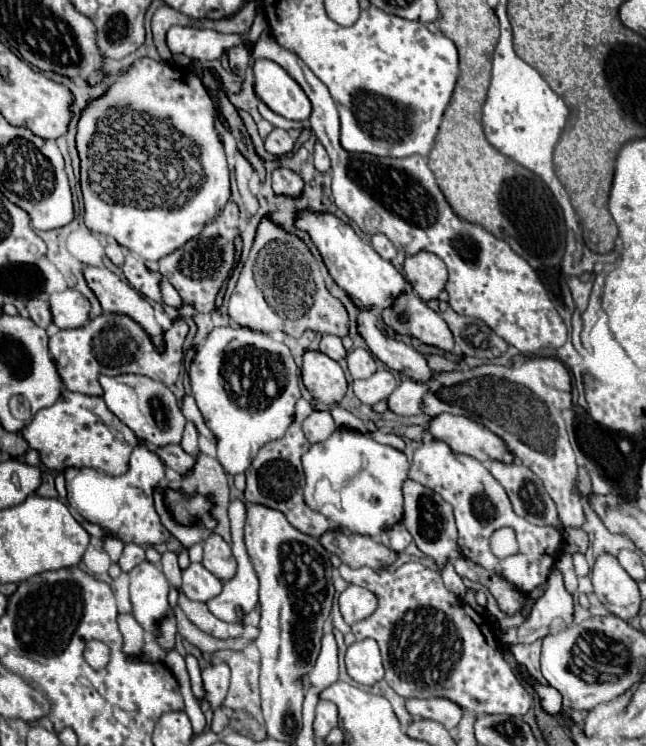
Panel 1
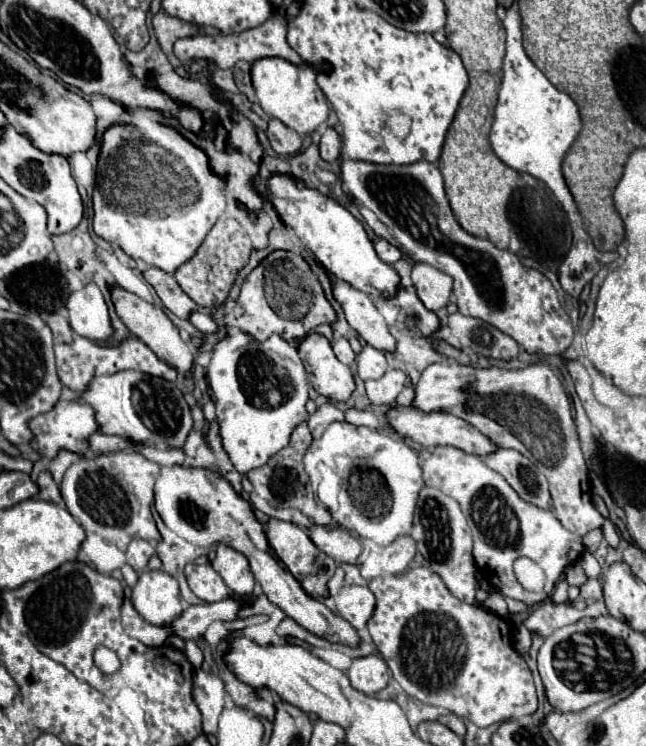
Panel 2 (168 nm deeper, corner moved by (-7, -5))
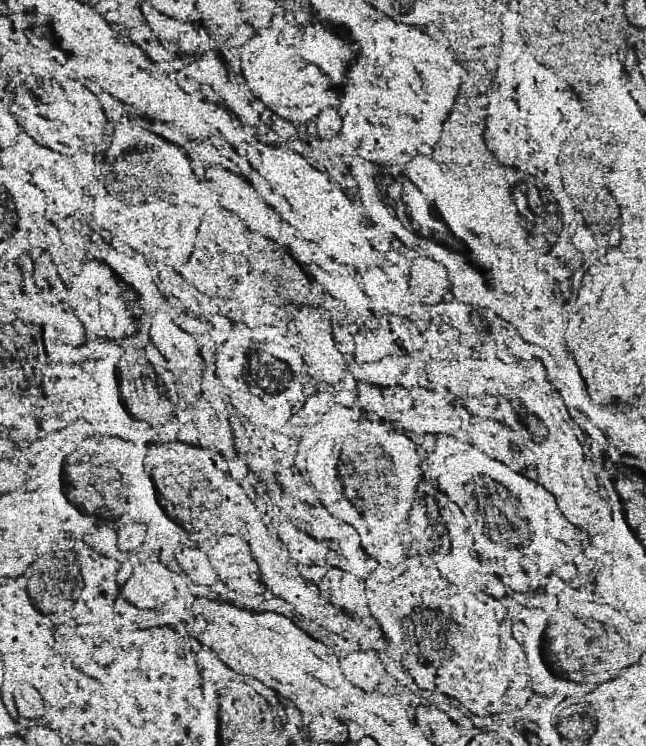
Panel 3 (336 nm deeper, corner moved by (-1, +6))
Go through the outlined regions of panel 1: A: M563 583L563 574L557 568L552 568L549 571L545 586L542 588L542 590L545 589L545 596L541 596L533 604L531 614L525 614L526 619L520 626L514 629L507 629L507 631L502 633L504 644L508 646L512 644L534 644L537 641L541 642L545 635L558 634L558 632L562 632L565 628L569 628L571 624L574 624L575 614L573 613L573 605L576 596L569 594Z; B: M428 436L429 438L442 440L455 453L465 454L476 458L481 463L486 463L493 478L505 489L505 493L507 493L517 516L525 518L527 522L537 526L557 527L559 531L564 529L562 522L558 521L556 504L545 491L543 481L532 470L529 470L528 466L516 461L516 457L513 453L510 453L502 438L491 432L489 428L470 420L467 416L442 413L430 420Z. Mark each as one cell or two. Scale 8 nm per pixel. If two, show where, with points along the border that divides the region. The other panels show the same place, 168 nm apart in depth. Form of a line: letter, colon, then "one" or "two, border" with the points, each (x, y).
A: one
B: two, border (515, 461), (507, 463), (491, 461), (487, 464)

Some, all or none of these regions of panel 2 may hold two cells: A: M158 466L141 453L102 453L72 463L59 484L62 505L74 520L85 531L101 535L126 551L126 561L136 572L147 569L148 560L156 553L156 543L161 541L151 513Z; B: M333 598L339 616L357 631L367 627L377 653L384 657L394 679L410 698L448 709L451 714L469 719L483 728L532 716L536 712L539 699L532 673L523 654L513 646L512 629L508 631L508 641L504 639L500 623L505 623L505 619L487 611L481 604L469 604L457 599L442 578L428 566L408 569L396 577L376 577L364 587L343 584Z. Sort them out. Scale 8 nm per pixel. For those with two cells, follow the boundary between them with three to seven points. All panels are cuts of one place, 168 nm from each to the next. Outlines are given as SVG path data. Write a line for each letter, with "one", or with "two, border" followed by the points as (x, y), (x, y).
A: two, border (155, 543), (144, 538), (134, 538), (127, 545), (126, 550)
B: two, border (367, 586), (375, 599), (375, 604), (366, 626)

